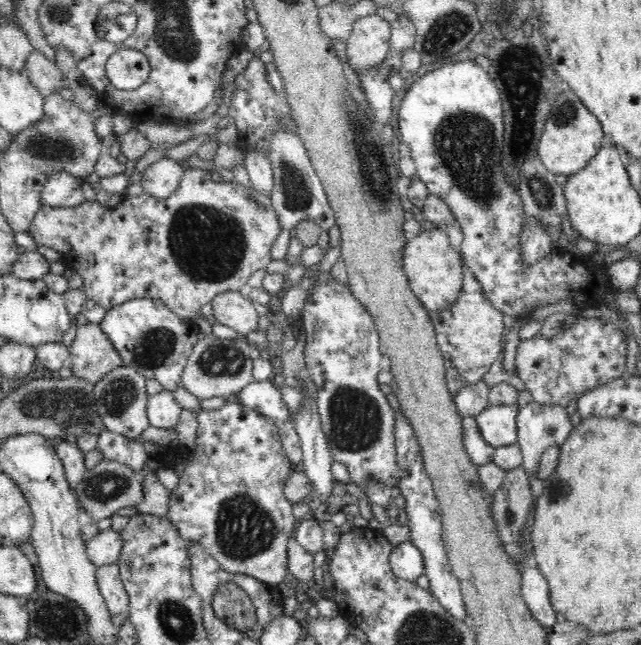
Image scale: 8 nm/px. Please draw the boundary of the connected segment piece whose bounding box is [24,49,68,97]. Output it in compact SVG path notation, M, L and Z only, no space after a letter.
M35 49L26 60L24 72L31 80L31 83L45 97L57 93L57 90L59 91L62 88L68 90L62 71L57 65L54 65L52 60L49 60Z

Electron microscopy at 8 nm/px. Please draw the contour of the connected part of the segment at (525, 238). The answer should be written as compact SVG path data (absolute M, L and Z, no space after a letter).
M529 217L520 234L520 249L526 267L544 258L550 249L550 234L538 217Z

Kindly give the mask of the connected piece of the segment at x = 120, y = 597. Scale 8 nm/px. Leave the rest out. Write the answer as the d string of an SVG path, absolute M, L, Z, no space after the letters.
M118 563L96 567L95 571L100 593L111 614L111 621L119 629L129 618L130 600L120 578Z

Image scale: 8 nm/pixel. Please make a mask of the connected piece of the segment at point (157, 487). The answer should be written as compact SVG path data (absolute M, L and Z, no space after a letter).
M155 471L143 478L144 501L140 502L137 510L140 513L166 517L168 514L171 492L160 483Z

